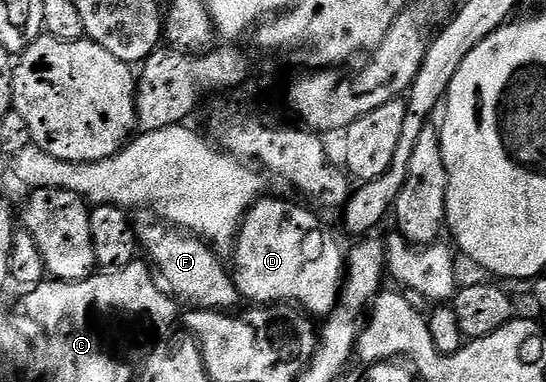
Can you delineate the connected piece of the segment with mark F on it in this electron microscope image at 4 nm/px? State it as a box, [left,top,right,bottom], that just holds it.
[139,222,239,312]

